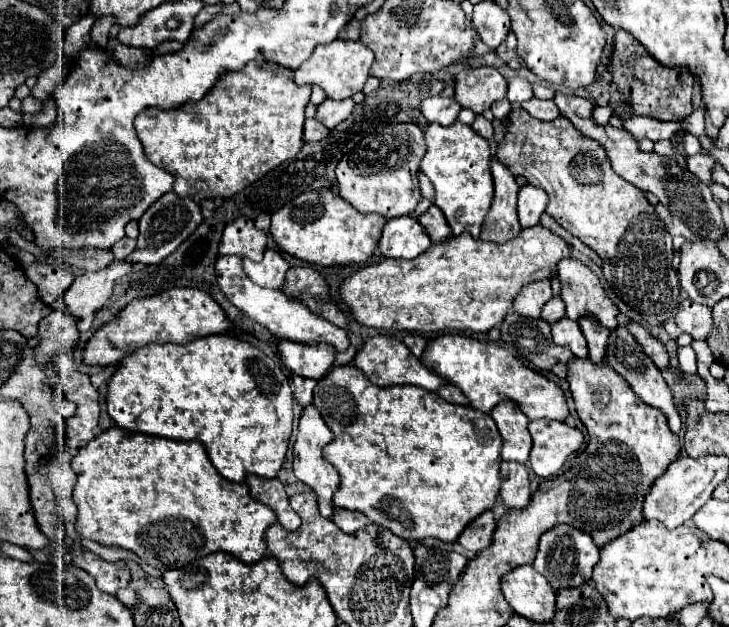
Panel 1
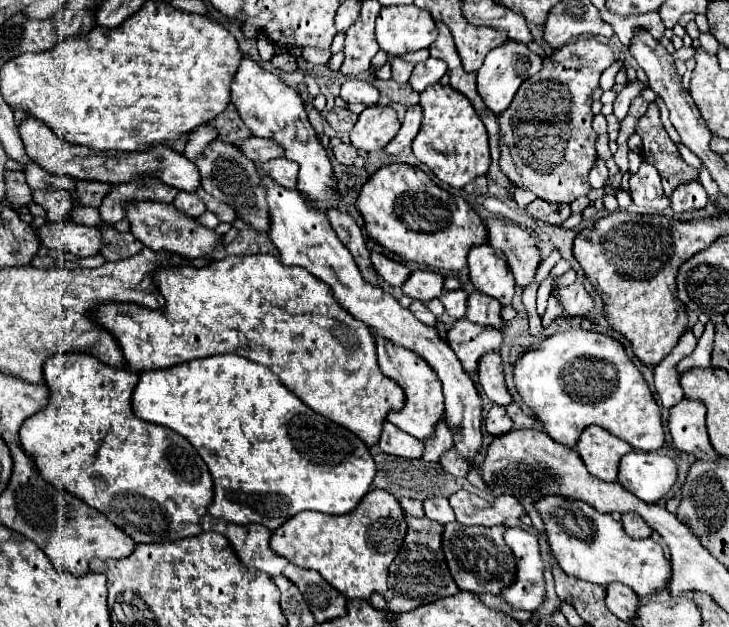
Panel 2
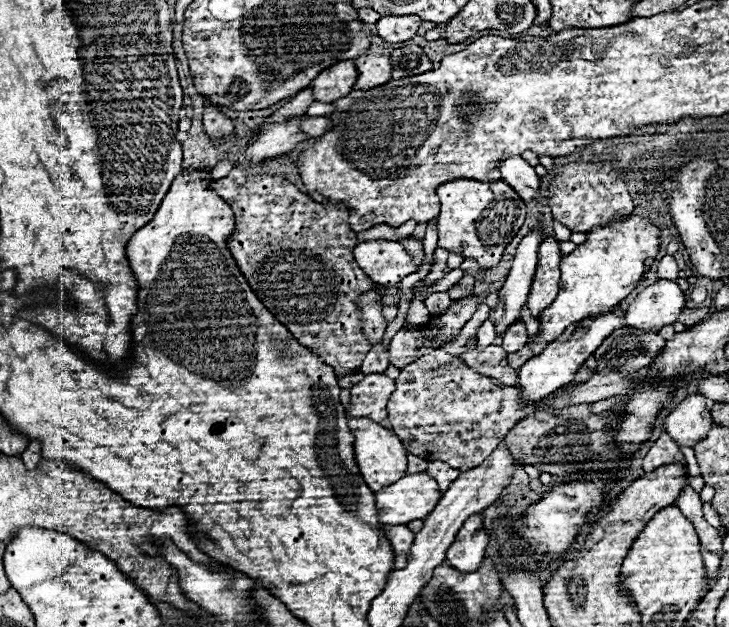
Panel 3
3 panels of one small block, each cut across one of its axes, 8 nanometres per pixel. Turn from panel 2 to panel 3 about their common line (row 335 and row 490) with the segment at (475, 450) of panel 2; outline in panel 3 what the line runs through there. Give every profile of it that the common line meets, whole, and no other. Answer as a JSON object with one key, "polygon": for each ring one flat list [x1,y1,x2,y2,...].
{"polygon":[[426,472,408,474,398,482,374,492,378,520,382,524,408,524,422,520,434,510,440,500,440,490,434,478]]}

